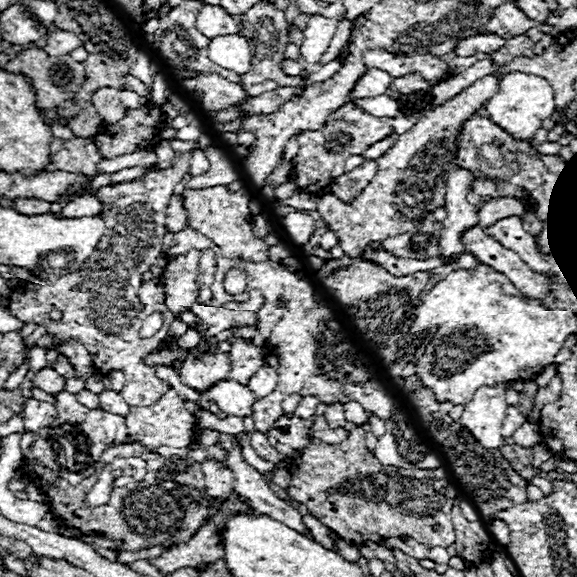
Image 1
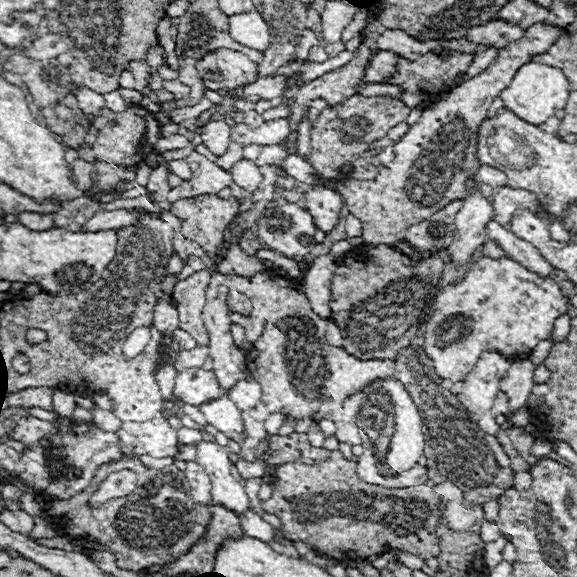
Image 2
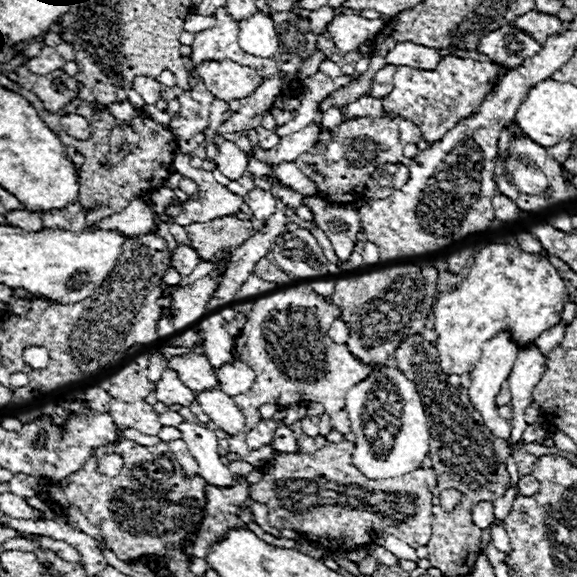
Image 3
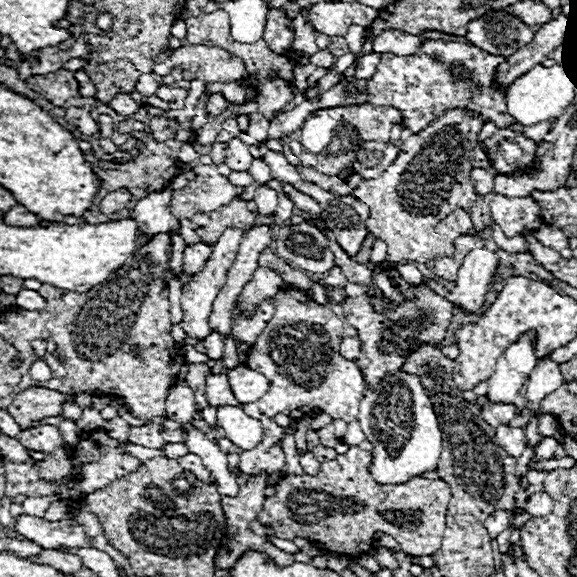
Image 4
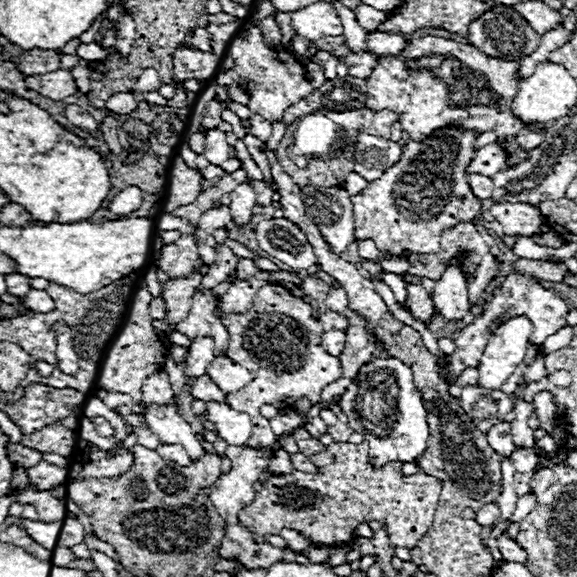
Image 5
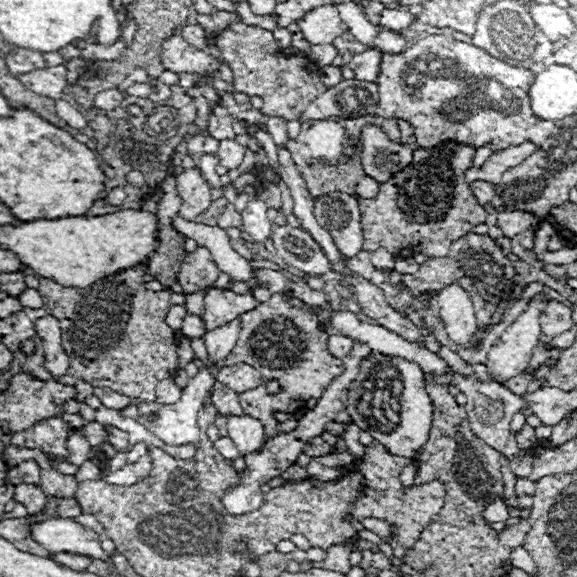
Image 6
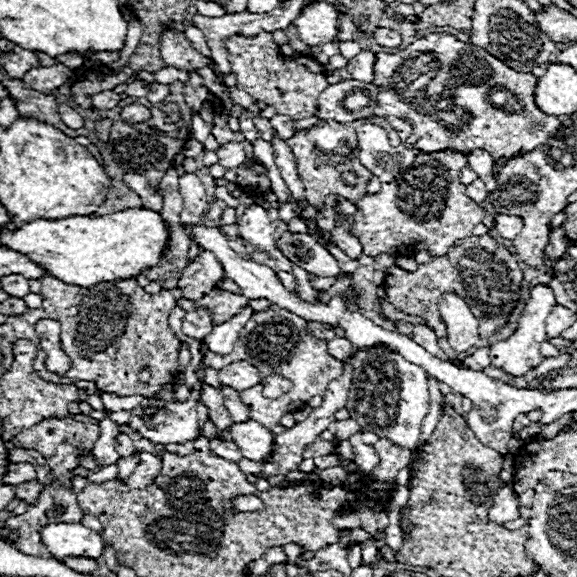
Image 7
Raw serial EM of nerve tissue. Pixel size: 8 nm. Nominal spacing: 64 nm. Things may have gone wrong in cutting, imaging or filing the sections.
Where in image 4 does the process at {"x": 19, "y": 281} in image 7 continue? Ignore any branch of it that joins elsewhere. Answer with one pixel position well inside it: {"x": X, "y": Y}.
{"x": 9, "y": 286}

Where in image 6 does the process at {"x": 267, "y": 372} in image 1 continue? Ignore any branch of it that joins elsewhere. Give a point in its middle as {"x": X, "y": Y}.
{"x": 241, "y": 378}

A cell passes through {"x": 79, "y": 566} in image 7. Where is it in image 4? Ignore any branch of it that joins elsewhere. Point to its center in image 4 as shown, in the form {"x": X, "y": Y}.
{"x": 67, "y": 564}

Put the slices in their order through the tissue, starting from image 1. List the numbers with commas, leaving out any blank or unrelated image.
1, 2, 3, 4, 5, 6, 7

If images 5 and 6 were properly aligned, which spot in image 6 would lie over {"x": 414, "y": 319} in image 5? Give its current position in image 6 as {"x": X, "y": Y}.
{"x": 420, "y": 321}

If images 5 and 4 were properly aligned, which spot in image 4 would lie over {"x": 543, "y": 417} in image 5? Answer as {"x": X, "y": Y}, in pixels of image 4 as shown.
{"x": 556, "y": 423}

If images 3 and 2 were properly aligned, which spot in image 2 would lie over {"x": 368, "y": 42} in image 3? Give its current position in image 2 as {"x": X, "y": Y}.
{"x": 357, "y": 27}

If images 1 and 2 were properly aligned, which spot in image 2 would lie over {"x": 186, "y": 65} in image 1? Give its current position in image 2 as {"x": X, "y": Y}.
{"x": 210, "y": 45}

